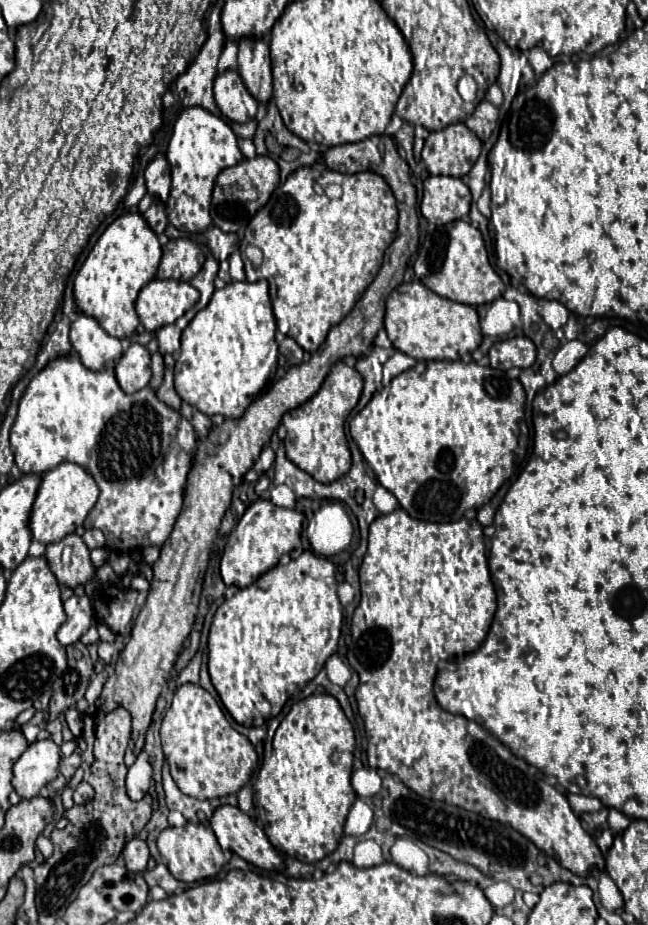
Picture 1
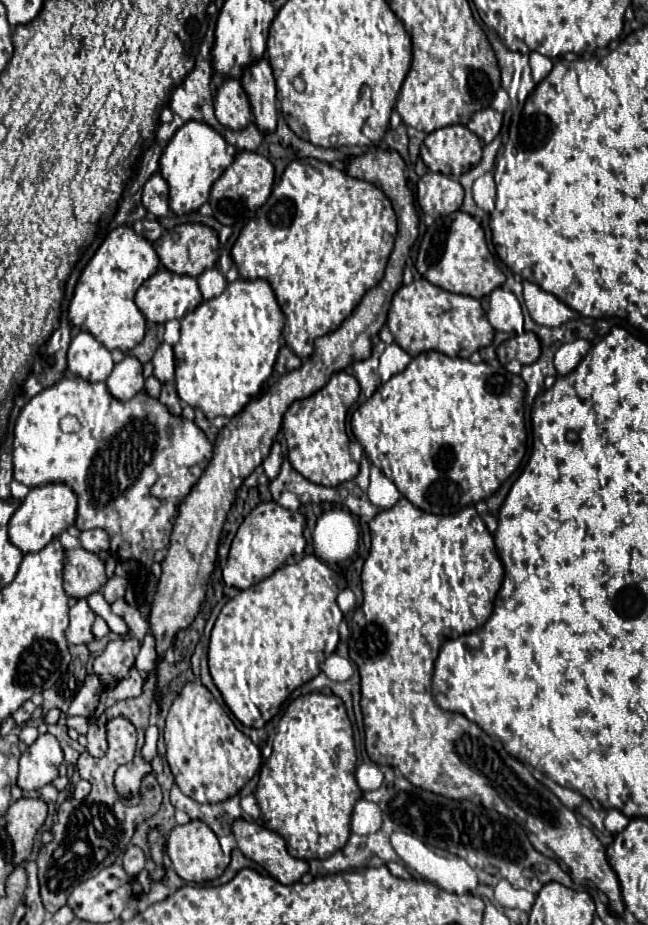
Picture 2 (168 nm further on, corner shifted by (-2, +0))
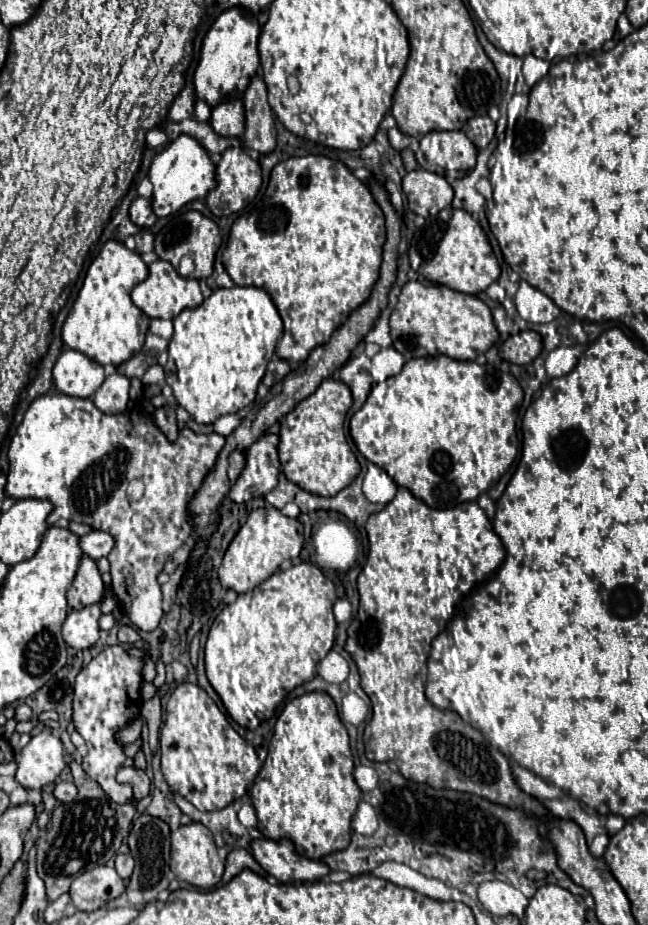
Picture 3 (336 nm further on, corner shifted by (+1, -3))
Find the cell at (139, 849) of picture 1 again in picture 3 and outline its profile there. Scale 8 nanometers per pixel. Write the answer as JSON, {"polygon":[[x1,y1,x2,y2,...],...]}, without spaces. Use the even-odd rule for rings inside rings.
{"polygon":[[118,854,116,856,116,870,124,880,128,880,134,870,134,858,130,854]]}

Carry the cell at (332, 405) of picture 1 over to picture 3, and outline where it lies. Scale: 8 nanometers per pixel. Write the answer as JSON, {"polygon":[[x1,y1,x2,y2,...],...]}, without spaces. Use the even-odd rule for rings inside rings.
{"polygon":[[334,378,324,380,314,394,304,398,280,422,280,464,290,482,318,496,334,496,360,472,358,460,344,436,344,418,352,406,350,388]]}

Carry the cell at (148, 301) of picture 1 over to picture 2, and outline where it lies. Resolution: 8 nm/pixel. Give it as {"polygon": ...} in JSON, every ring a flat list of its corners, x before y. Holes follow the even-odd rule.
{"polygon":[[159,269,155,275,151,275,137,289,137,295,135,295,137,307,141,309,141,313,145,315,145,319,153,321,153,323,165,323,169,319,181,319,189,311,193,311,201,301,203,301,203,295,199,291,199,285,197,285,195,277,173,275,171,271,165,271,165,269]]}

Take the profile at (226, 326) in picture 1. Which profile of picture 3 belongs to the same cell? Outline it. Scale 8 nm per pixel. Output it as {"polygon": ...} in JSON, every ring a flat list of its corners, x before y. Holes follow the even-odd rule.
{"polygon":[[232,286,232,288,216,288,212,292,210,298,206,298,200,306,196,308,186,308,182,310,176,318,174,318,174,336,170,338,170,346,168,346,168,358,172,362,172,366,164,366,164,372,166,372,166,384,172,388,174,392,174,398,176,402,198,422,198,424,212,424,216,422,220,416,224,414,236,414,238,410,242,410,244,406,250,406,254,400,256,400,256,388,266,372,266,366,274,354,274,348,276,348,276,342,278,338,282,336,282,320,280,320,280,314,272,302,272,298,268,296,266,290,262,288,256,288,256,286]]}

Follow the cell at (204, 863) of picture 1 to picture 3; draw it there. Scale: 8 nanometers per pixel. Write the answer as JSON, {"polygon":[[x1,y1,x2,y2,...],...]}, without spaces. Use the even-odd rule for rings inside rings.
{"polygon":[[192,822,188,826,180,826,172,832,172,858,170,858,170,870,176,874,176,878,196,886,196,888,212,888,220,882,224,872,224,862,218,856,214,838,206,826,200,822]]}

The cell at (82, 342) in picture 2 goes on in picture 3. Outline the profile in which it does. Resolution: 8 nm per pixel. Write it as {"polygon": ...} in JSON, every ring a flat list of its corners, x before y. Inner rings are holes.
{"polygon":[[72,348,62,350,52,370,52,376,60,392,78,398,92,398,106,378,102,364]]}

